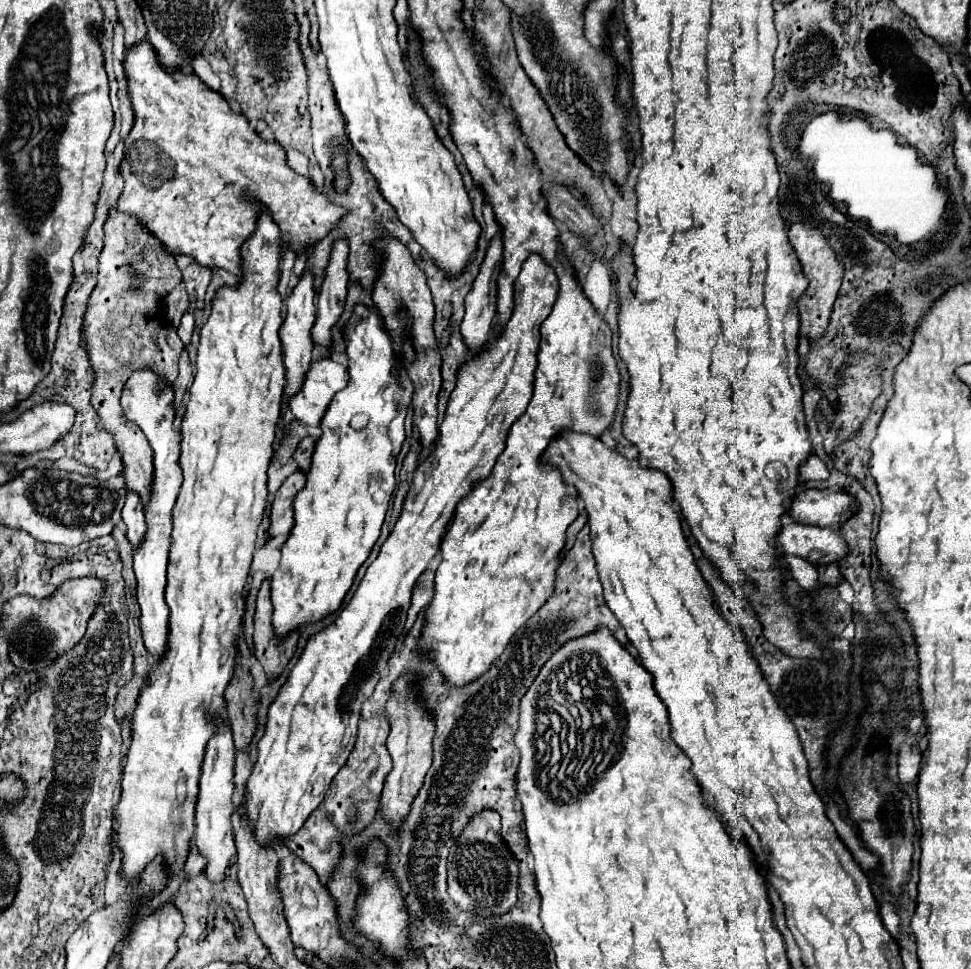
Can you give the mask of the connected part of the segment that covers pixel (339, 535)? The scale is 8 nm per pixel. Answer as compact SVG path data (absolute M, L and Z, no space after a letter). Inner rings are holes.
M357 305L357 307L355 307L355 313L353 313L353 319L349 319L349 325L345 327L345 339L347 339L347 357L349 357L349 375L351 375L351 379L349 379L349 385L333 397L331 405L329 405L329 409L327 409L327 413L325 413L325 417L323 417L323 421L321 421L321 431L323 431L323 433L321 433L321 437L319 437L319 441L317 441L317 447L315 447L315 453L313 453L313 465L311 465L311 469L309 469L309 473L307 473L307 483L305 483L305 487L299 491L299 495L295 497L295 503L293 503L293 509L295 509L295 525L293 525L293 529L291 529L289 539L285 541L285 545L283 545L283 549L281 549L279 567L277 567L277 571L273 573L273 577L271 577L271 603L273 603L273 619L271 619L271 623L273 623L273 633L275 633L275 637L287 637L291 631L295 631L295 629L299 629L299 627L303 627L303 625L309 625L309 623L317 623L317 621L321 621L325 615L335 613L335 611L341 607L347 591L349 591L351 585L353 585L353 579L355 579L357 569L367 561L367 557L369 557L369 553L371 553L371 547L373 547L375 541L379 539L381 525L383 525L385 513L387 513L387 509L389 509L391 493L393 493L393 489L395 489L395 475L393 475L393 473L395 473L395 459L397 459L397 455L399 455L399 451L401 451L401 445L403 445L403 441L405 441L403 421L405 421L405 413L407 413L409 403L411 403L411 389L405 389L405 387L403 387L403 379L401 379L401 377L399 377L399 379L393 377L393 367L397 365L397 357L395 357L395 353L393 353L393 349L391 349L389 333L383 329L383 321L379 321L379 315L377 315L375 311L371 311L371 309L363 307L363 305ZM359 413L363 413L363 415L369 417L369 423L367 423L365 429L353 429L353 427L349 425L349 423L351 423L351 417L355 417L355 415L359 415Z

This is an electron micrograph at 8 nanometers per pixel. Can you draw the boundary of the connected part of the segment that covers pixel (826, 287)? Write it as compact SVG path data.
M799 221L793 223L789 227L789 241L797 253L797 259L803 267L805 277L809 279L809 287L803 291L803 295L797 299L797 309L799 309L799 321L801 321L801 337L811 339L819 339L823 329L827 329L827 321L833 309L833 303L837 299L837 291L843 279L843 265L837 261L837 255L833 251L833 247L829 245L829 241L825 239L825 235L813 227L813 223L809 221Z

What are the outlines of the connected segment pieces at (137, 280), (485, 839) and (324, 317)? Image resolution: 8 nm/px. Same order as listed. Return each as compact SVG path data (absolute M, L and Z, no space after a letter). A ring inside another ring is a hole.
M113 205L103 225L103 251L99 255L97 285L87 301L87 313L83 321L83 347L89 353L91 367L95 371L91 403L107 429L115 437L117 451L123 457L123 477L127 489L141 497L143 507L149 505L151 481L153 481L153 449L143 431L125 419L119 397L125 381L135 369L151 365L169 383L177 377L177 361L183 351L175 327L165 319L163 299L177 287L181 271L175 265L175 257L167 253L161 241L131 213L123 213Z
M483 811L469 821L461 837L455 841L455 849L449 851L449 895L461 909L475 911L483 917L505 913L519 897L519 867L513 853L503 843L499 829L499 813Z
M337 241L333 245L333 253L331 253L323 287L317 295L317 319L311 331L313 341L321 345L325 351L329 351L333 345L331 329L343 313L343 305L347 297L349 277L345 271L345 261L347 261L347 243Z

